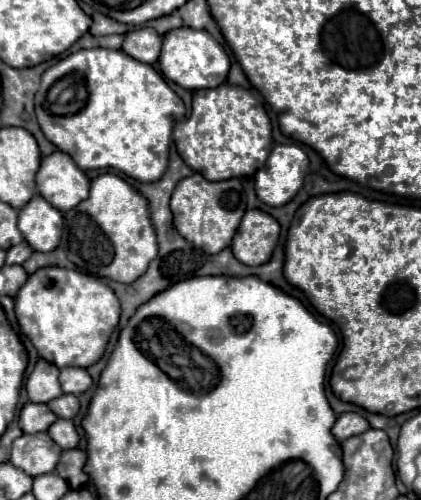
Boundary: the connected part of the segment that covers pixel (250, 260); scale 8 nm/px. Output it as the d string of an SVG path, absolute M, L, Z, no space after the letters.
M250 209L232 239L232 253L244 265L264 265L276 247L280 225L274 217L260 209Z

